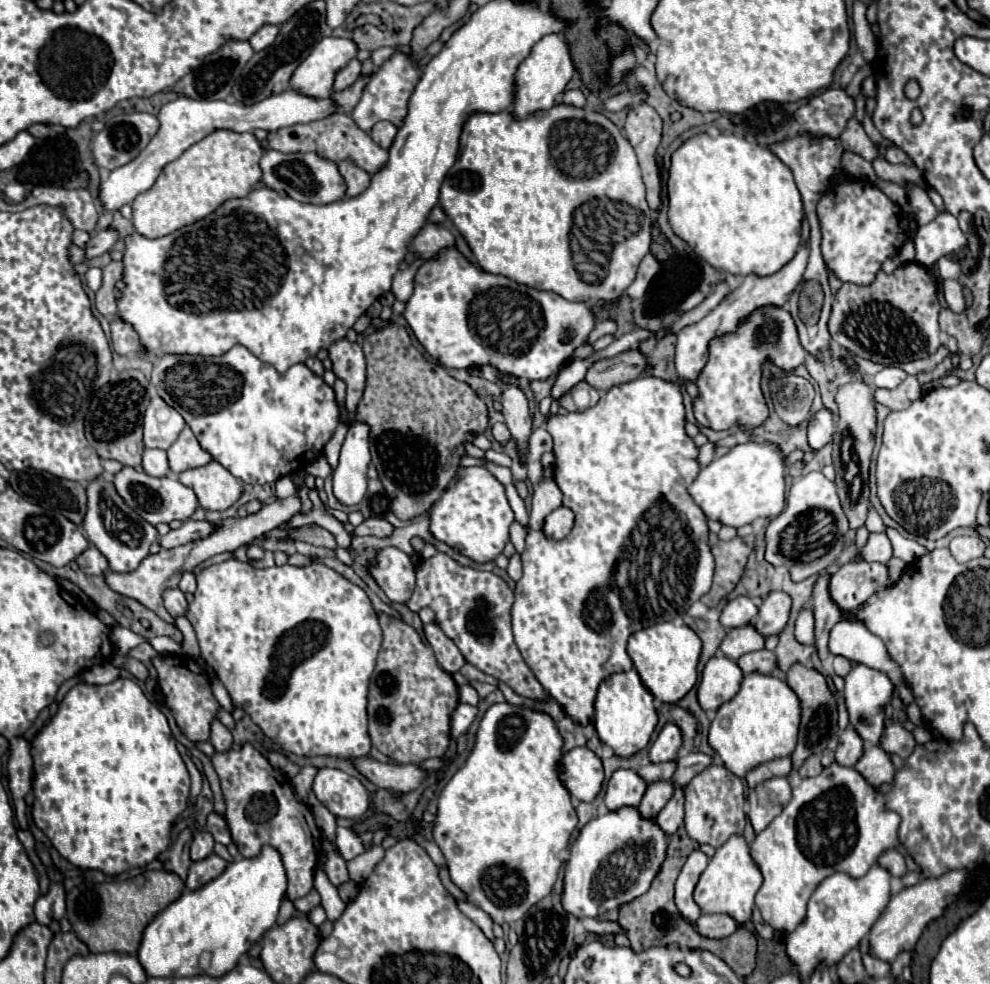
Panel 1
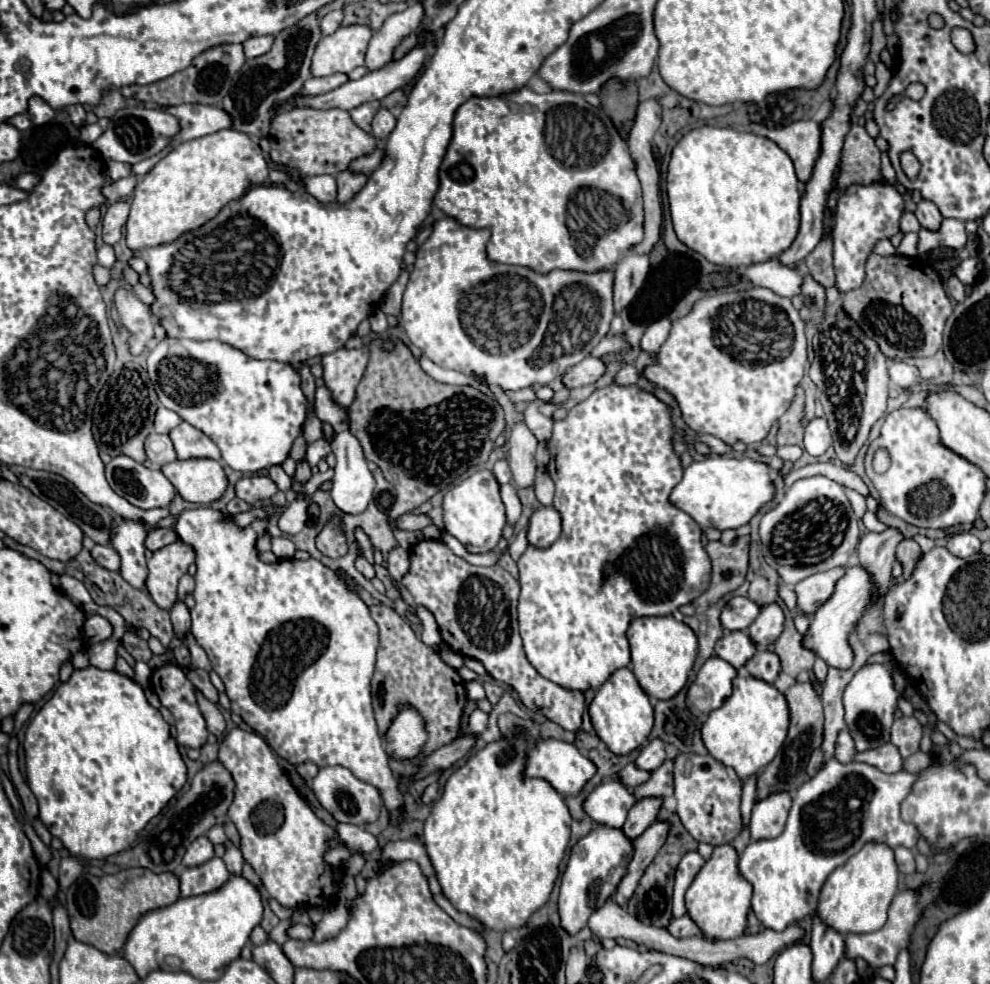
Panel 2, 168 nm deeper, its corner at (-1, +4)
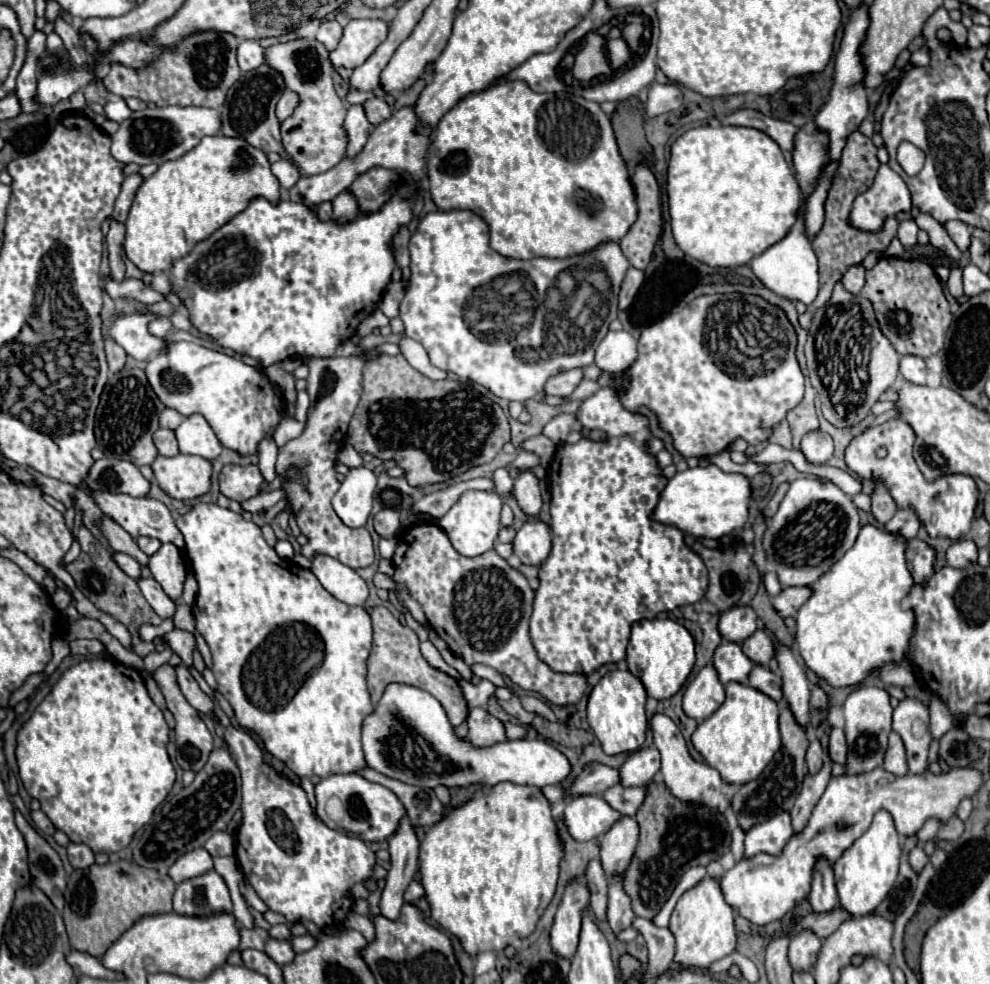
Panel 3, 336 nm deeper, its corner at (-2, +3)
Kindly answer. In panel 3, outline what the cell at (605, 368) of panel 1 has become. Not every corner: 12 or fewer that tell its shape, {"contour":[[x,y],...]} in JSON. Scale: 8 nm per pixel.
{"contour":[[567,370],[547,380],[543,394],[571,396],[583,370]]}

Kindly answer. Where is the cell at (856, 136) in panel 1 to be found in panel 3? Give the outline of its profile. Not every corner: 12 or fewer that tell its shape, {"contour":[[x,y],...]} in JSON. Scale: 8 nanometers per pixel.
{"contour":[[861,132],[845,142],[813,240],[817,308],[851,264],[883,254],[897,220],[879,232],[849,224],[855,196],[875,180],[877,148]]}

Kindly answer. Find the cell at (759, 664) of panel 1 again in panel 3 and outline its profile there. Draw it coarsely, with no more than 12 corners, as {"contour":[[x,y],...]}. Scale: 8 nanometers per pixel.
{"contour":[[755,666],[749,686],[775,702],[783,698],[781,676]]}

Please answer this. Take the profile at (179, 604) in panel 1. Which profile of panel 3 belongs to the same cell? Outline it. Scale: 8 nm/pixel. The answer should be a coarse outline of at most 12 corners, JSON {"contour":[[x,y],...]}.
{"contour":[[185,630],[163,636],[185,666],[193,666],[195,638]]}

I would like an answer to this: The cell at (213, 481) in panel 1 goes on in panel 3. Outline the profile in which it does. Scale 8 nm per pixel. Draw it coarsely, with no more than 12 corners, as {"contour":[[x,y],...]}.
{"contour":[[193,454],[157,456],[151,468],[171,498],[209,492],[211,462]]}

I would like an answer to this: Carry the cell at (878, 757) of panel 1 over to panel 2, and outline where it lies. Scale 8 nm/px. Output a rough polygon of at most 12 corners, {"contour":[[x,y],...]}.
{"contour":[[892,743],[854,759],[874,765],[882,773],[902,769],[902,757]]}

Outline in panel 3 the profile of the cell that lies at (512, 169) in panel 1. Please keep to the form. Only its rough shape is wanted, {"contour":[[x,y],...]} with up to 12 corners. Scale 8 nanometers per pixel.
{"contour":[[521,80],[427,150],[439,210],[507,258],[619,242],[637,202],[609,116]]}

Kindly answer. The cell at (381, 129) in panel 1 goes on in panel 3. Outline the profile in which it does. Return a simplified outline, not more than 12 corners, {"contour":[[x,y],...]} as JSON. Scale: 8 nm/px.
{"contour":[[383,98],[363,102],[367,120],[375,126],[391,116]]}

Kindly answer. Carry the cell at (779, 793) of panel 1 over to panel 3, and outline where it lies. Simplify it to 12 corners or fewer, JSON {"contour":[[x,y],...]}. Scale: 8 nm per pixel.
{"contour":[[787,812],[753,826],[745,858],[779,856],[793,836]]}

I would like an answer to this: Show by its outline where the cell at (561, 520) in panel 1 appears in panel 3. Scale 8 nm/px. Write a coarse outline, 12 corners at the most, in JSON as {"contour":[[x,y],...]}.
{"contour":[[531,518],[513,540],[521,564],[541,566],[551,530]]}

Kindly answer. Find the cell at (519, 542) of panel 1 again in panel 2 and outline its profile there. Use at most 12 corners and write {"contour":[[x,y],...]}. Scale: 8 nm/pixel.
{"contour":[[511,484],[500,487],[508,523],[514,527],[520,519],[520,499]]}

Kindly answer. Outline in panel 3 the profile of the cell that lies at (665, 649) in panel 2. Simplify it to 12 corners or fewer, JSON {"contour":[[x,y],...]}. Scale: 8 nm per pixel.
{"contour":[[675,620],[631,628],[627,668],[649,698],[679,692],[695,642]]}

